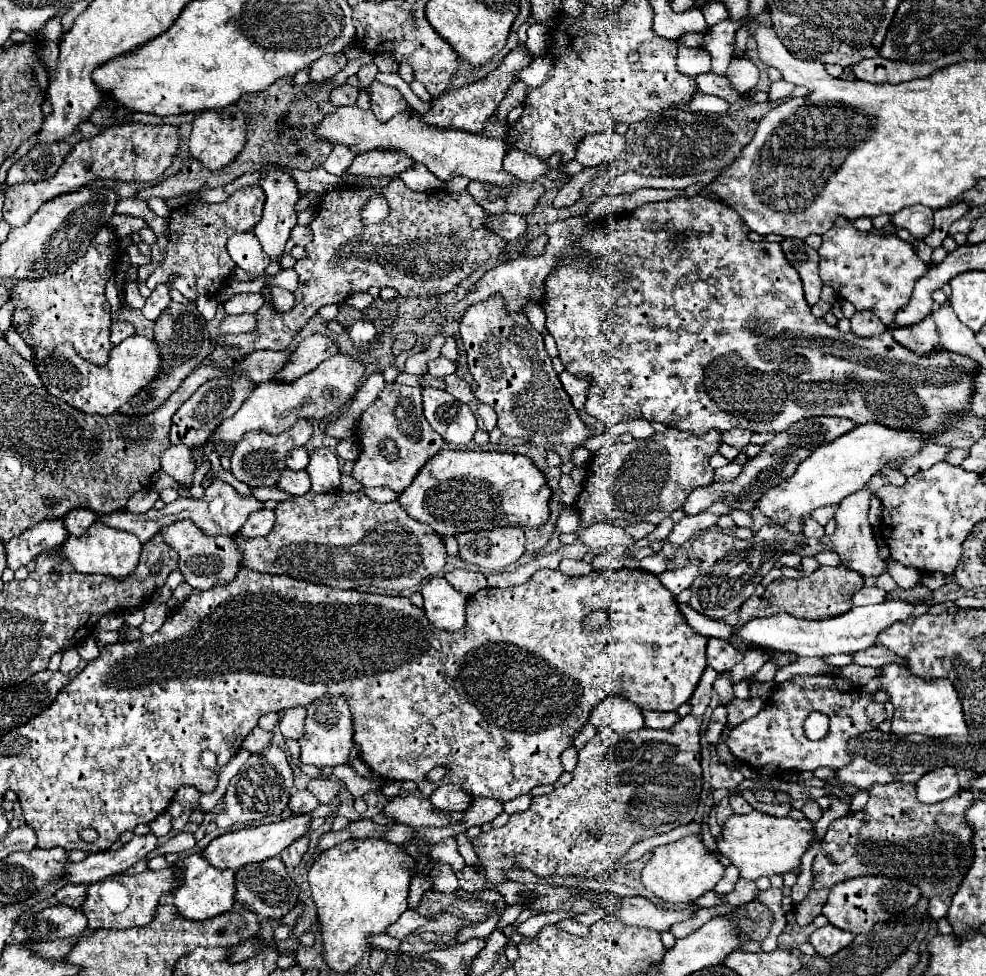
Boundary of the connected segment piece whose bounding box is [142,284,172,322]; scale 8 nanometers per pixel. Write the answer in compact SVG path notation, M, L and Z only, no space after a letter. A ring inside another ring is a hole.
M160 284L152 294L150 298L146 298L146 306L142 308L142 314L148 318L148 320L158 320L158 316L170 306L170 294L168 294L168 288L164 284Z

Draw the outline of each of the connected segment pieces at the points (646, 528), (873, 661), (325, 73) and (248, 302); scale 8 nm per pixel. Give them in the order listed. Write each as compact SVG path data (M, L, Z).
M638 522L638 524L630 524L628 528L626 528L626 532L632 536L632 538L636 538L636 540L640 540L640 538L646 538L650 532L654 532L656 530L656 524L648 524L648 522Z
M872 646L868 650L856 652L856 654L852 654L852 658L854 658L856 664L874 666L874 668L880 668L880 666L886 666L886 664L892 664L892 662L906 666L906 662L896 652L890 652L888 648L882 648L882 646Z
M344 54L324 56L322 60L316 60L314 64L310 64L310 80L322 82L322 80L338 74L346 64L348 64L348 60L346 60Z
M236 294L226 304L224 310L228 314L246 314L246 312L258 312L266 298L262 294Z

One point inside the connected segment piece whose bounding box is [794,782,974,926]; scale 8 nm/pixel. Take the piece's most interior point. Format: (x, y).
(930, 845)

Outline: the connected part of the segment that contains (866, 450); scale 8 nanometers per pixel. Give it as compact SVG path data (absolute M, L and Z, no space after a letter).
M862 424L848 434L836 438L830 444L814 450L796 470L796 474L784 484L770 488L758 502L760 512L770 518L772 524L780 524L790 532L802 532L802 518L812 510L828 504L840 504L842 498L862 488L874 474L888 462L908 460L918 454L924 442L932 440L912 430L892 430L882 424Z

